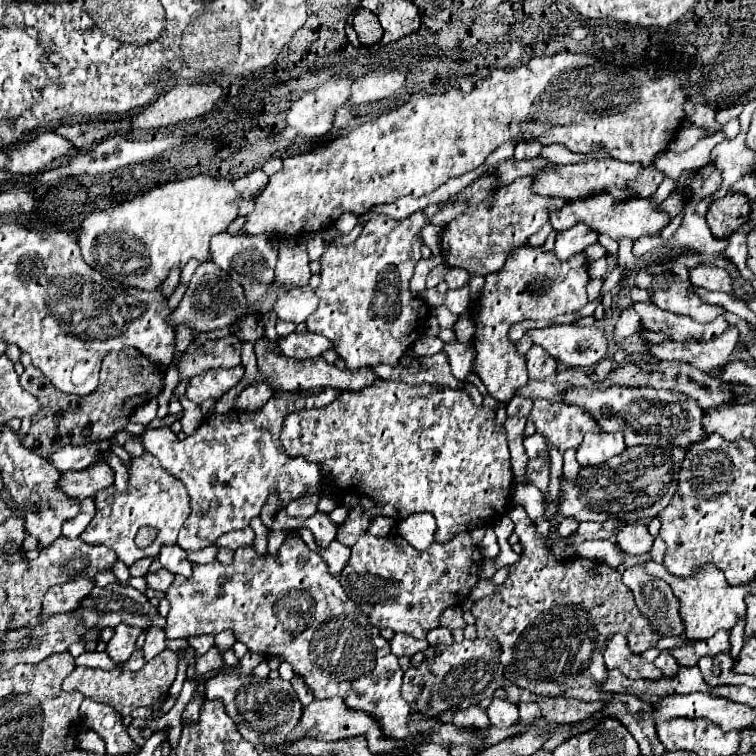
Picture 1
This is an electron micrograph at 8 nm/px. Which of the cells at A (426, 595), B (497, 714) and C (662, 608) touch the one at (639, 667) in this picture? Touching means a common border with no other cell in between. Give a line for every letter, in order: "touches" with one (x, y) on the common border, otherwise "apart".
A: apart
B: apart
C: apart

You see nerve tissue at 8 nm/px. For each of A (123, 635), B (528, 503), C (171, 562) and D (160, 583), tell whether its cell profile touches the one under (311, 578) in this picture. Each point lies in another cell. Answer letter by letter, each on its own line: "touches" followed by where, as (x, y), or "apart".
A: apart
B: apart
C: touches (187, 576)
D: touches (170, 584)

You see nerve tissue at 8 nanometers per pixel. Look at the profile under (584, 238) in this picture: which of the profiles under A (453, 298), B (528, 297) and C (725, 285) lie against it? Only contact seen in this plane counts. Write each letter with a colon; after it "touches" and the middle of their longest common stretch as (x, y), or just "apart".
A: apart
B: touches (566, 260)
C: apart

